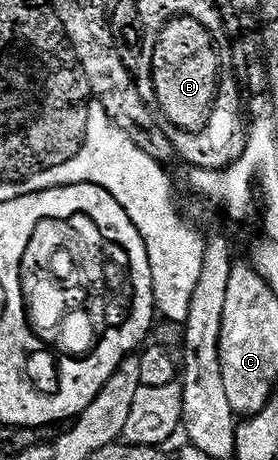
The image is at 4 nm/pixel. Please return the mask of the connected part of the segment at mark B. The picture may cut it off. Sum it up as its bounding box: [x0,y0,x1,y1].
[150,16,221,131]

